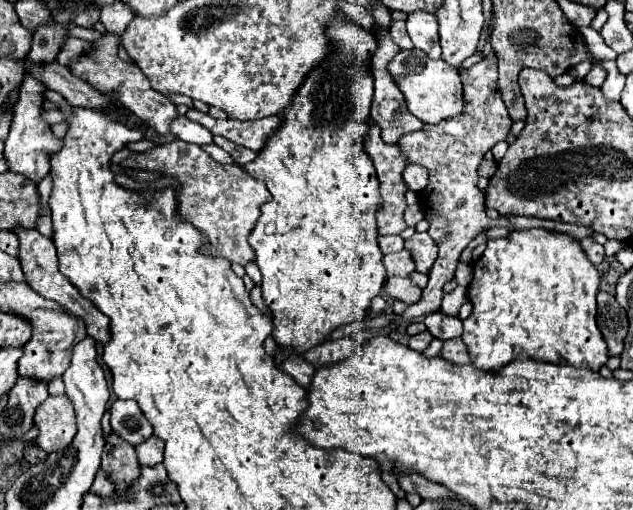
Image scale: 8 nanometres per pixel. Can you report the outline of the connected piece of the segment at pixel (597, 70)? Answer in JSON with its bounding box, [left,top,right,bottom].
[583,64,605,86]

